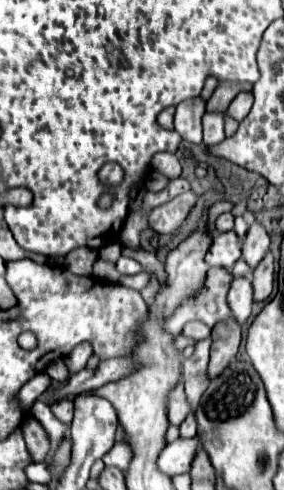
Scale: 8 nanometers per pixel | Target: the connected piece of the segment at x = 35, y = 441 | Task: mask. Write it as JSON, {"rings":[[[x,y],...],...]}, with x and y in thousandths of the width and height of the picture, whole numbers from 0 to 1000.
{"rings":[[[99,851],[85,863],[77,863],[77,876],[85,876],[85,896],[92,896],[92,908],[99,908],[99,920],[113,929],[120,941],[155,941],[162,929],[169,929],[169,896],[162,896],[162,884],[148,876],[148,867],[134,859],[120,859],[113,851]]]}

